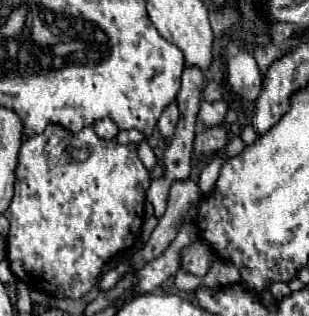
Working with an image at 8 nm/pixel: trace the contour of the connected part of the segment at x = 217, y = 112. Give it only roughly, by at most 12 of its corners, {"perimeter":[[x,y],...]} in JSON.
{"perimeter":[[202,100],[198,120],[204,126],[224,122],[228,102]]}

